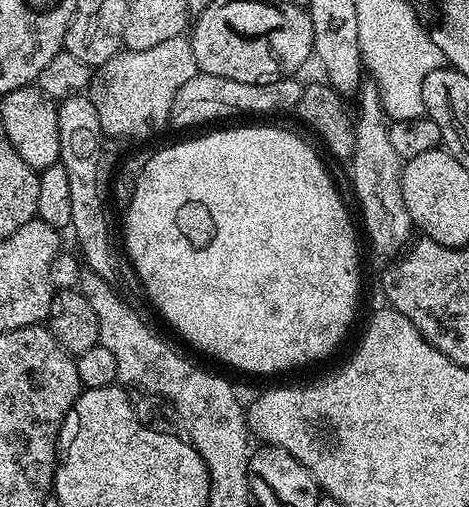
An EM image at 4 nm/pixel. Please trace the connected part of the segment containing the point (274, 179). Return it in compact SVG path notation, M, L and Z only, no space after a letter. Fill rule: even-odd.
M229 125L229 126L226 126L226 127L229 127L229 128L227 128L227 129L226 129L226 131L213 131L213 132L211 132L211 133L210 133L210 135L201 135L201 136L199 136L199 137L198 137L198 139L185 139L185 140L183 140L183 141L182 141L182 143L173 143L173 144L171 144L171 145L170 145L170 147L165 147L165 148L163 148L163 149L162 149L162 151L157 151L157 152L155 152L155 153L154 153L154 155L153 155L153 156L151 156L151 157L150 157L150 159L149 159L149 160L147 160L147 161L146 161L146 163L145 163L145 164L143 164L143 165L142 165L142 167L141 167L141 172L139 172L139 173L138 173L138 175L137 175L137 180L135 180L135 181L134 181L134 183L133 183L133 192L131 192L131 193L130 193L130 195L129 195L129 208L127 208L127 209L126 209L126 211L125 211L125 251L126 251L126 253L127 253L127 254L129 254L129 259L130 259L130 261L131 261L131 262L133 262L133 271L134 271L134 273L135 273L135 274L137 274L137 279L138 279L138 281L139 281L139 282L141 282L141 283L142 283L142 285L143 285L143 286L145 286L145 291L146 291L146 293L147 293L147 294L149 294L149 299L150 299L150 301L151 301L151 302L153 302L153 307L154 307L154 309L155 309L155 310L157 310L157 311L158 311L158 313L159 313L159 314L161 314L161 315L162 315L162 317L163 317L163 318L165 318L165 319L166 319L166 321L167 321L167 322L169 322L169 323L170 323L170 325L171 325L171 326L173 326L173 327L174 327L174 329L175 329L175 330L177 330L177 331L178 331L178 333L179 333L179 334L181 334L181 335L182 335L182 337L183 337L183 338L185 338L185 339L186 339L186 341L187 341L187 342L189 342L189 343L190 343L190 345L191 345L191 346L193 346L193 347L198 347L198 349L199 349L199 350L201 350L201 351L206 351L206 353L207 353L207 354L209 354L209 355L214 355L214 357L215 357L215 358L217 358L217 359L218 359L218 361L219 361L219 362L221 362L221 363L226 363L226 365L227 365L227 366L229 366L229 367L234 367L234 369L235 369L235 370L237 370L237 371L250 371L250 373L251 373L251 374L253 374L253 375L273 375L273 374L275 374L275 373L276 373L276 371L289 371L289 370L291 370L291 369L292 369L292 367L301 367L301 366L303 366L303 365L304 365L304 363L313 363L313 362L315 362L315 361L316 361L316 359L321 359L321 358L323 358L323 357L324 357L324 355L329 355L329 354L331 354L331 353L332 353L332 351L333 351L333 350L335 350L335 349L336 349L336 347L337 347L337 346L339 346L339 345L340 345L340 343L341 343L341 338L343 338L343 337L344 337L344 335L345 335L345 334L347 334L347 333L348 333L348 331L349 331L349 326L351 326L351 325L352 325L352 323L353 323L353 314L355 314L355 313L356 313L356 311L357 311L357 290L359 290L359 289L360 289L360 287L361 287L361 275L360 275L360 273L359 273L359 272L357 272L357 235L356 235L356 233L355 233L355 232L353 232L353 223L352 223L352 221L351 221L351 220L349 220L349 211L348 211L348 209L347 209L347 208L345 208L345 203L344 203L344 201L343 201L343 200L341 200L341 195L340 195L340 193L339 193L339 192L337 192L337 187L336 187L336 185L335 185L335 184L333 184L333 179L332 179L332 177L331 177L331 176L329 176L329 171L328 171L328 169L327 169L327 168L325 168L325 167L324 167L324 165L323 165L323 164L321 164L321 159L320 159L320 157L319 157L319 156L317 156L317 151L318 151L318 148L317 148L317 147L316 147L316 146L314 146L314 147L315 147L315 148L313 148L313 147L312 147L312 145L311 145L311 144L309 144L309 143L304 143L304 141L303 141L303 140L301 140L301 139L300 139L300 137L299 137L299 136L297 136L297 135L296 135L296 133L295 133L295 132L293 132L293 131L284 131L284 129L283 129L283 128L281 128L281 127L233 127L233 126L237 126L237 125Z

